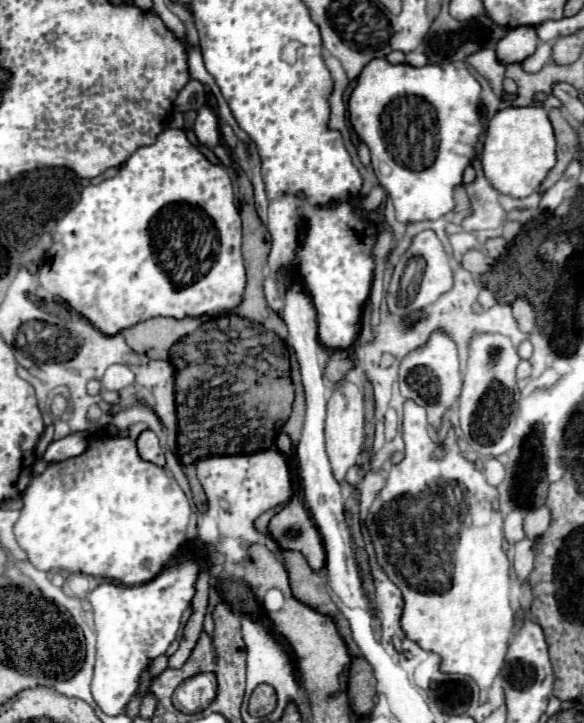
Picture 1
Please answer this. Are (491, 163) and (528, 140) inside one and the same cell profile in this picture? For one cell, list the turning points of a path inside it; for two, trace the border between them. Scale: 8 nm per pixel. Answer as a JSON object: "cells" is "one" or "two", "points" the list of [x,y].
{"cells":"one","points":[[510,148]]}

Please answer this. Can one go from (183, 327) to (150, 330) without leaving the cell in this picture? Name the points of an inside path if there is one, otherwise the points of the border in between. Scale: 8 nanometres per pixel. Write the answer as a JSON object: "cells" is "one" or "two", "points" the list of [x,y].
{"cells":"one","points":[[166,330]]}

